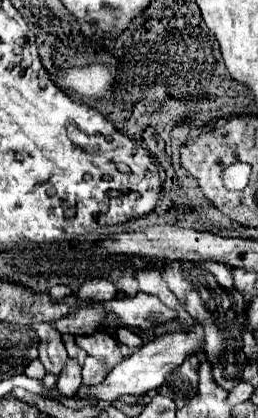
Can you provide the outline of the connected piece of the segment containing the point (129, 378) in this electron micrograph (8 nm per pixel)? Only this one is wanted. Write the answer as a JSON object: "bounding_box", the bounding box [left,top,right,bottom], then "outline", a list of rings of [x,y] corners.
{"bounding_box":[79,323,205,401],"outline":[[[195,323],[193,329],[189,331],[177,331],[165,337],[157,337],[149,343],[145,343],[143,347],[139,347],[131,357],[127,357],[123,363],[119,363],[101,385],[97,387],[81,387],[79,397],[95,397],[95,399],[103,399],[103,401],[115,401],[123,395],[145,395],[153,389],[159,389],[167,375],[171,371],[177,371],[183,361],[189,355],[195,355],[197,351],[205,351],[205,343],[203,343],[203,327],[199,327],[199,323]]]}

